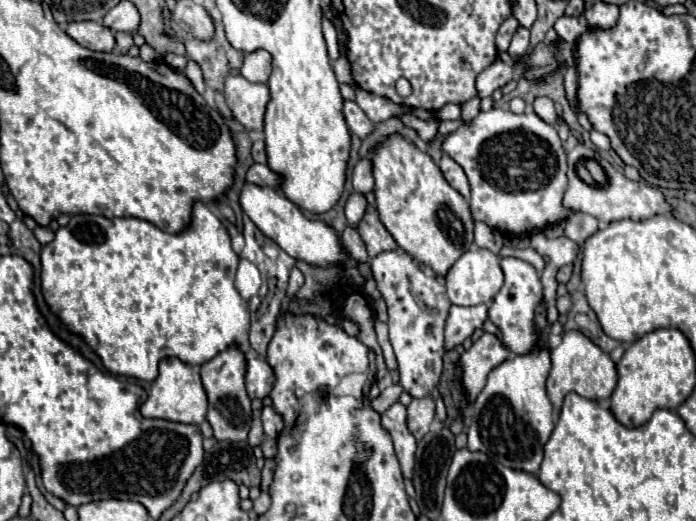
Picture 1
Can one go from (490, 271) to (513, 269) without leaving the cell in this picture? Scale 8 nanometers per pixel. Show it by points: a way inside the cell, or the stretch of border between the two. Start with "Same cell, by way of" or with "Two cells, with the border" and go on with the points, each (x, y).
Two cells, with the border (489, 305), (493, 302), (493, 297), (498, 293), (498, 290), (504, 285), (504, 273), (500, 268), (499, 258)

